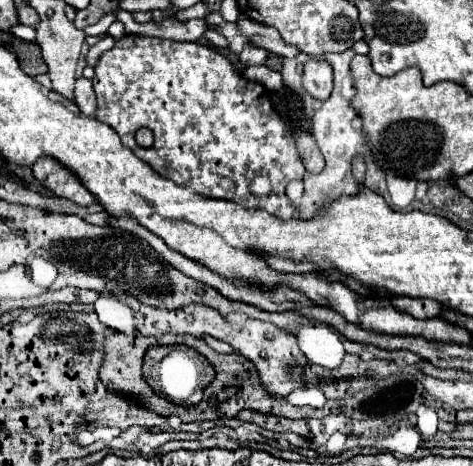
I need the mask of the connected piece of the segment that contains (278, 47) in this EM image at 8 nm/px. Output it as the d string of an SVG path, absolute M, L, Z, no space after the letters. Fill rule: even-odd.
M241 17L237 21L237 25L253 45L259 45L259 47L267 49L269 53L275 53L279 57L297 57L301 53L299 49L295 49L295 45L287 45L281 39L279 31L273 29L273 27L267 27L263 23L255 23L255 21L247 19L247 17Z

